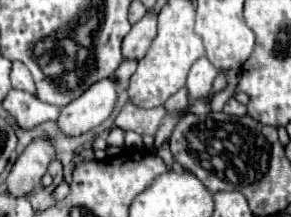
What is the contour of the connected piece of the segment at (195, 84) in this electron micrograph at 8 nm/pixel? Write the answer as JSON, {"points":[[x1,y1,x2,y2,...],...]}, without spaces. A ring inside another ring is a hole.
{"points":[[198,59,198,63,194,63,194,67,188,73,188,81,186,81,186,89,188,89,188,97,190,99,200,99,204,95,210,93,214,77,216,77,218,69,206,59]]}

